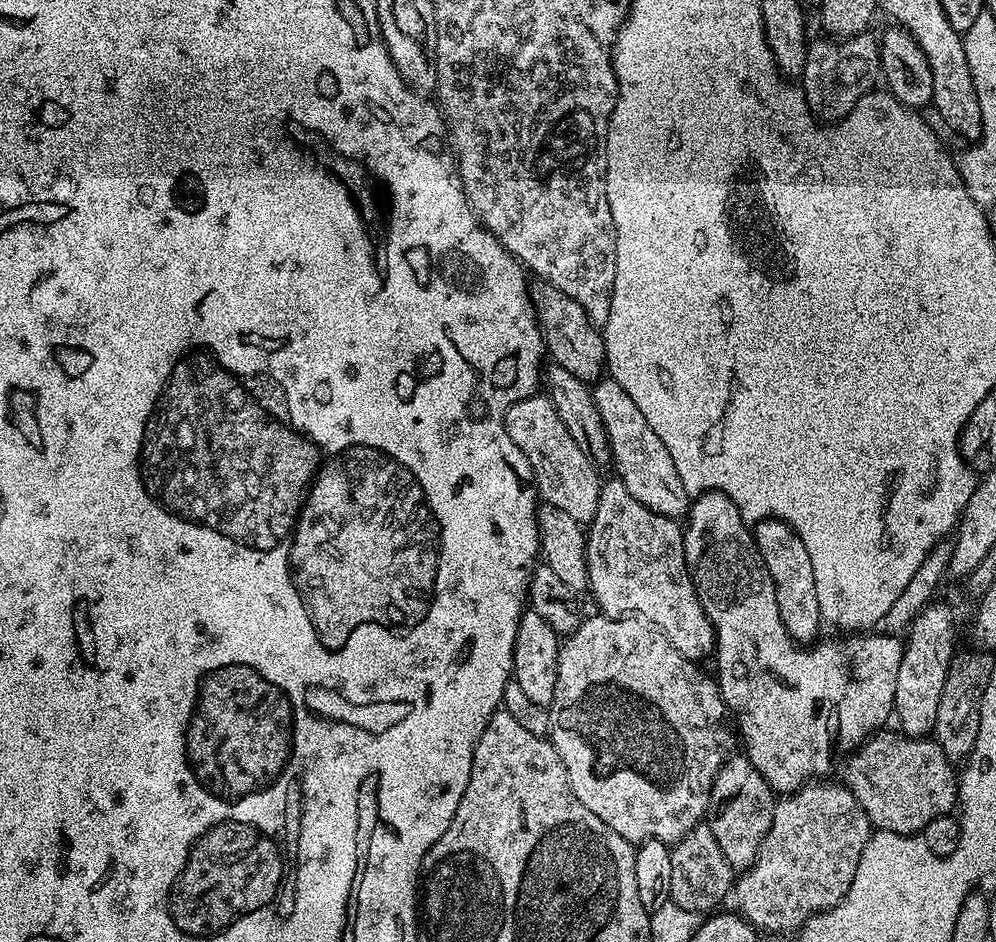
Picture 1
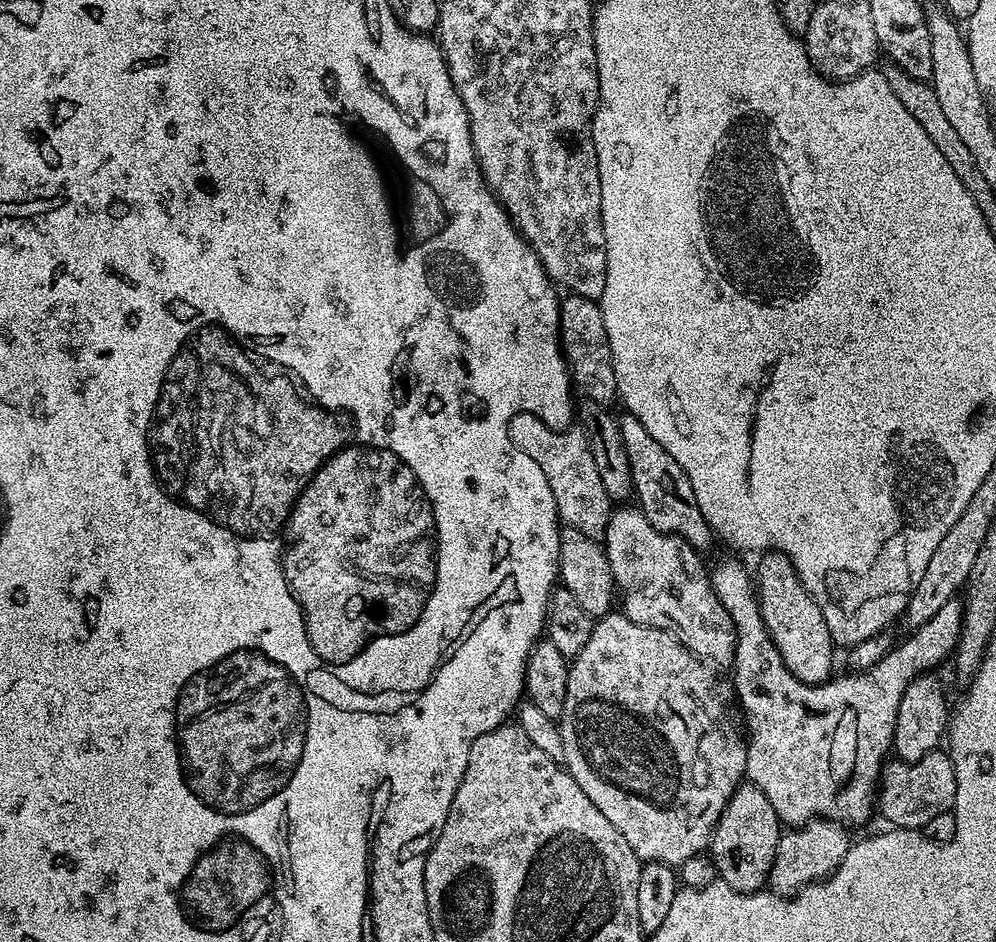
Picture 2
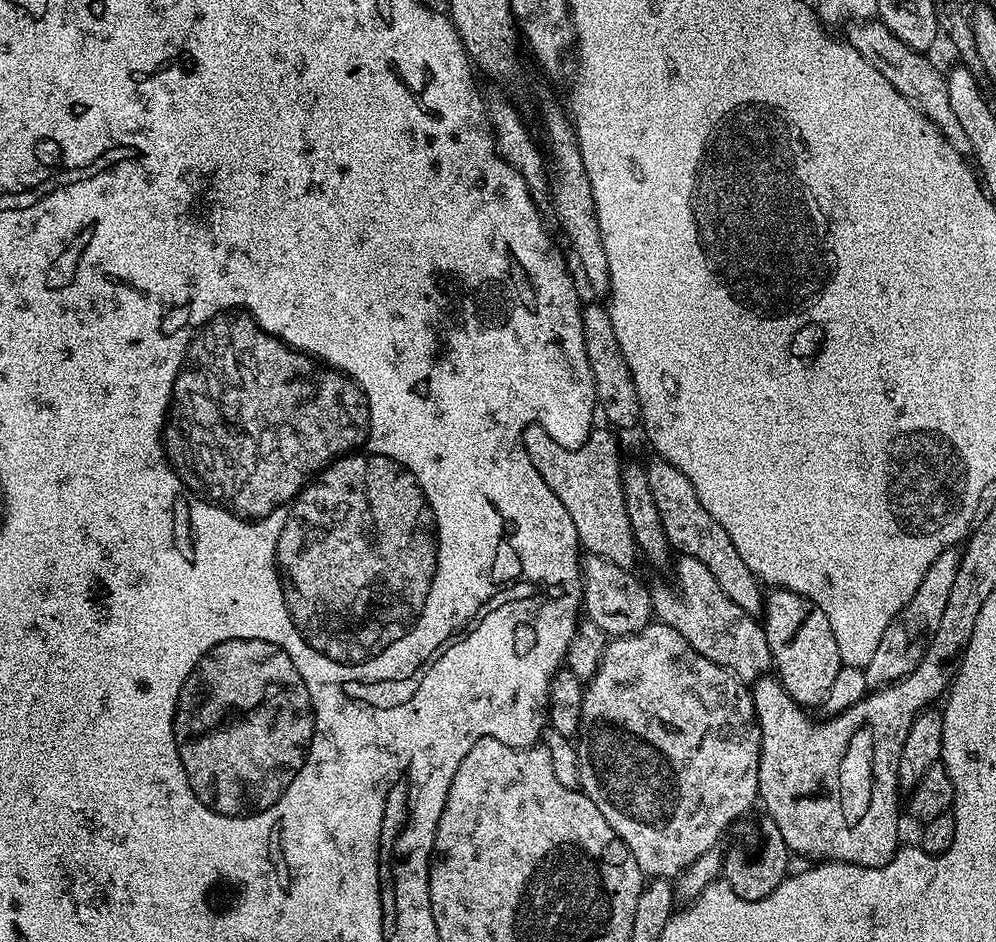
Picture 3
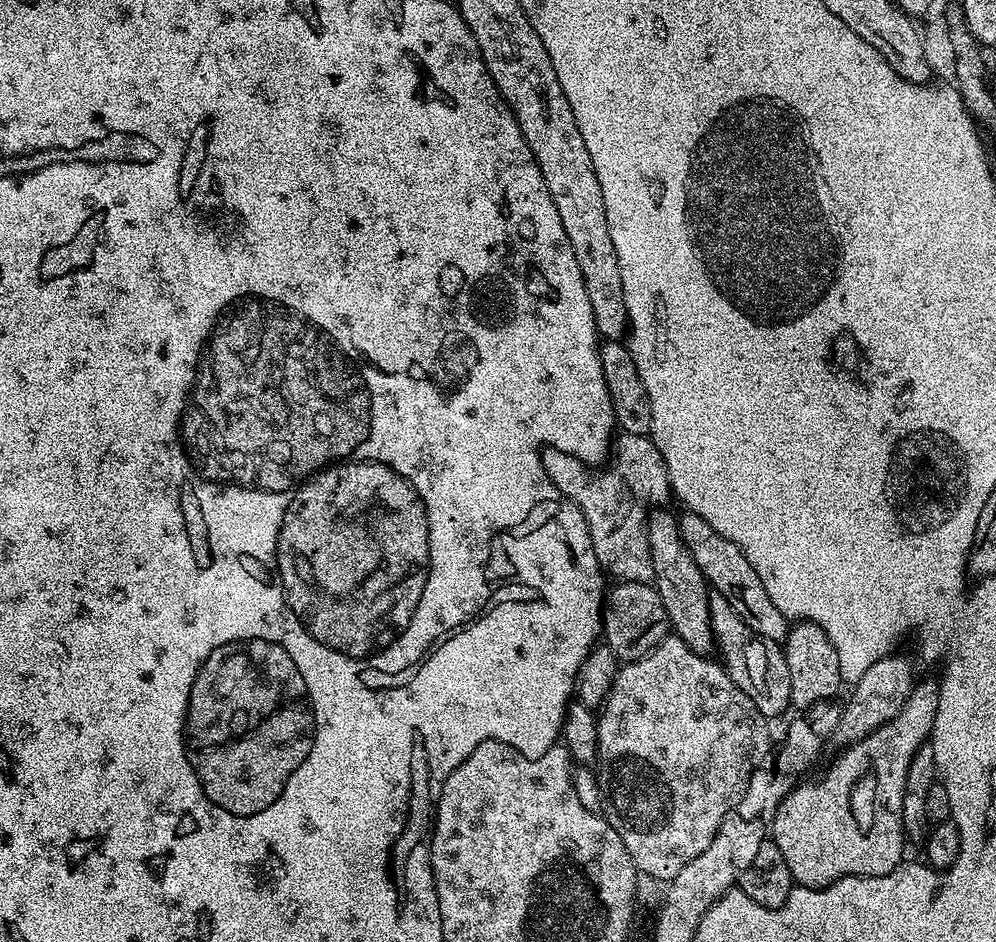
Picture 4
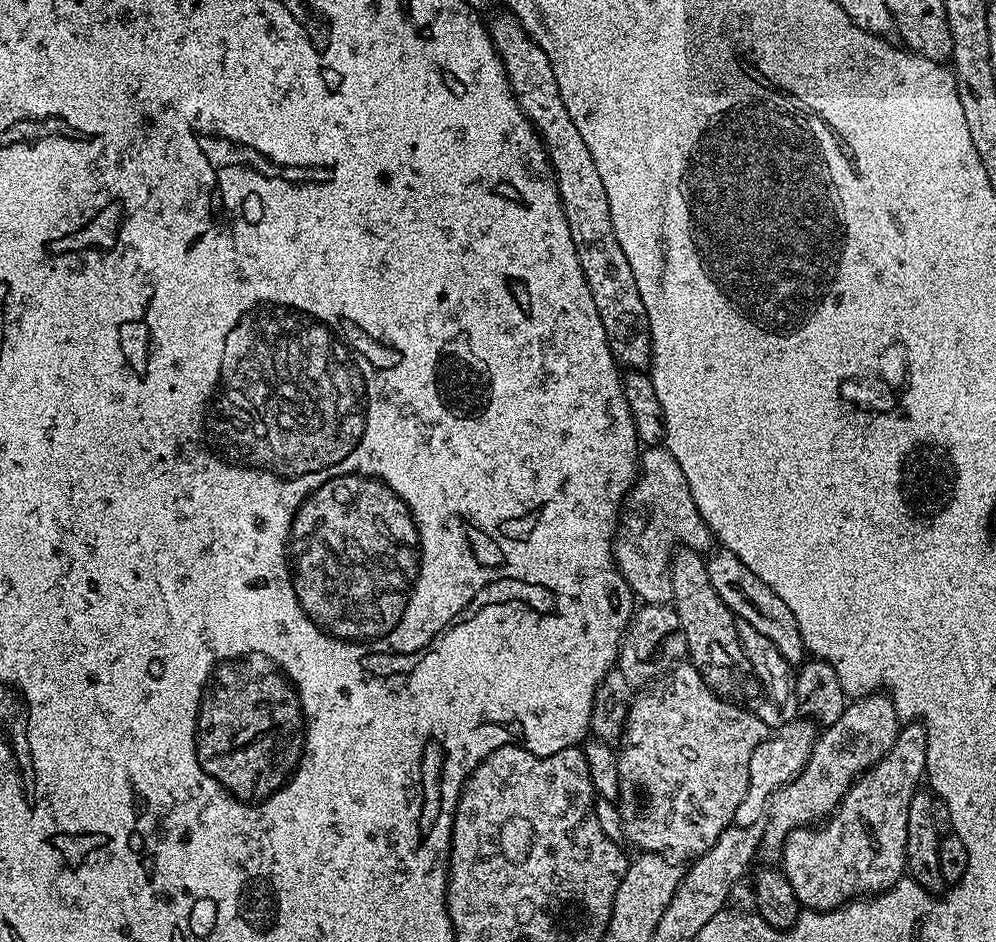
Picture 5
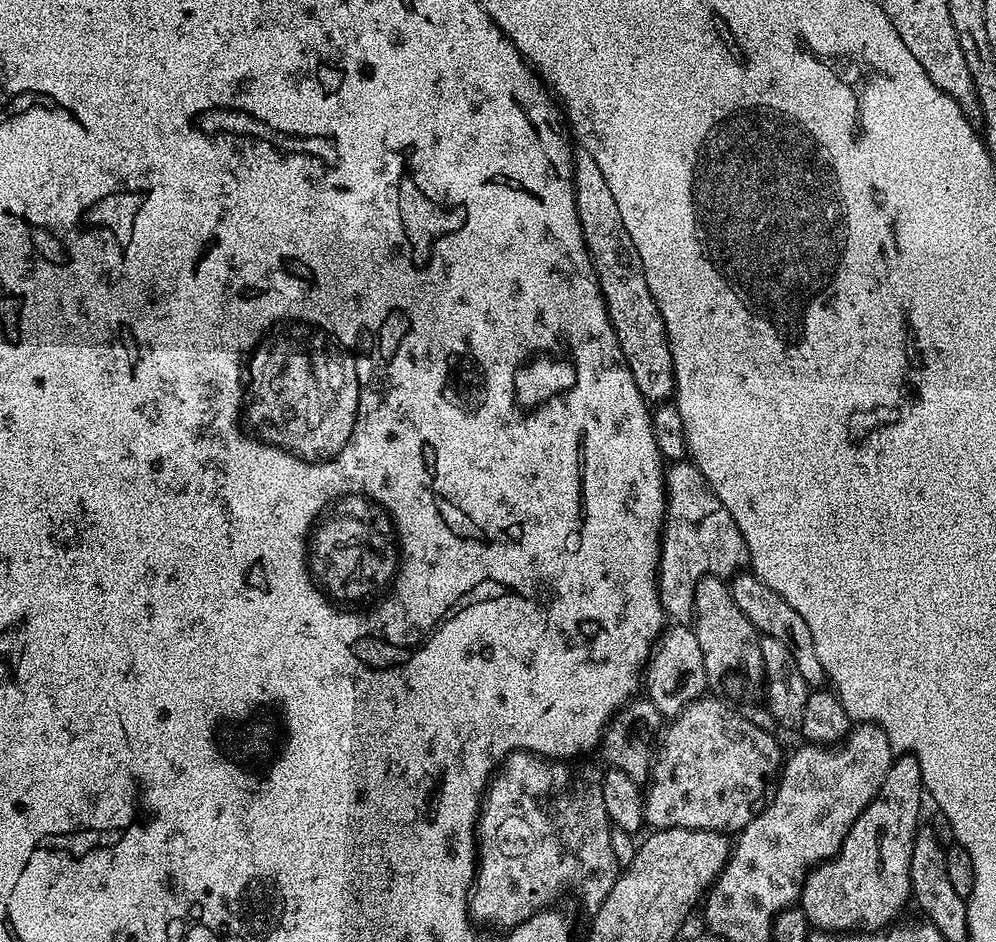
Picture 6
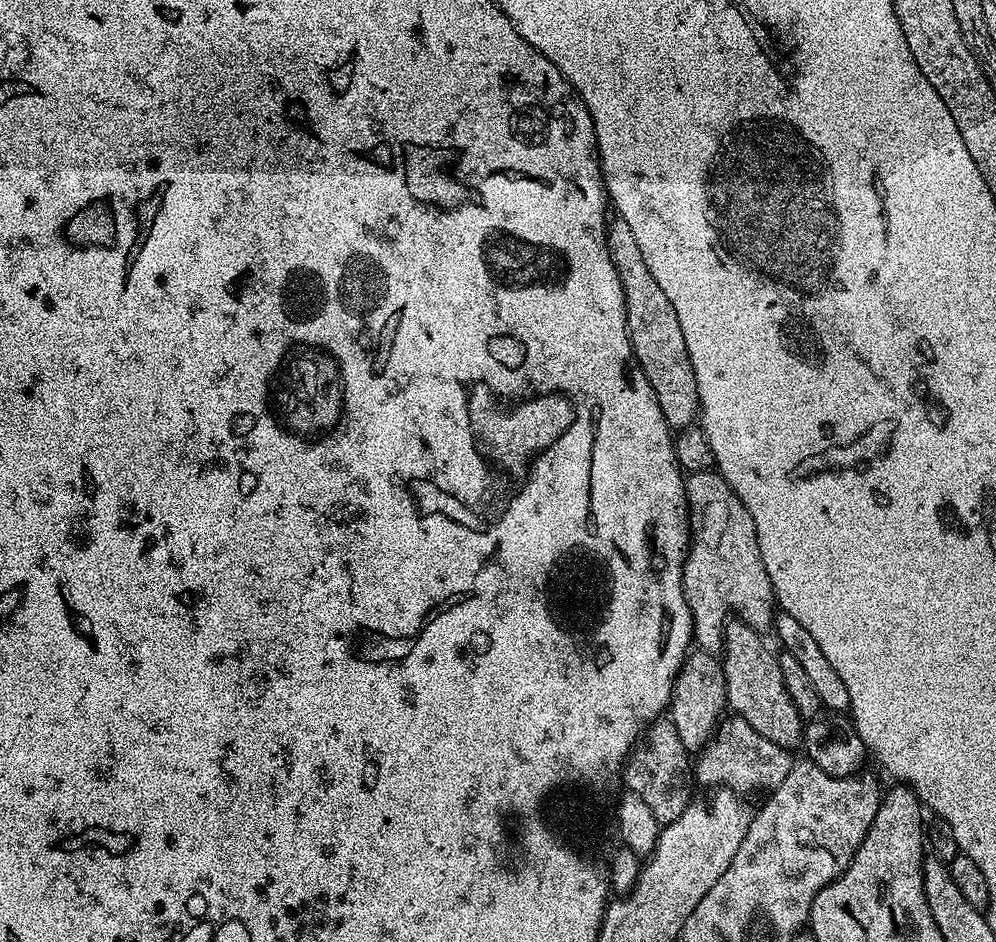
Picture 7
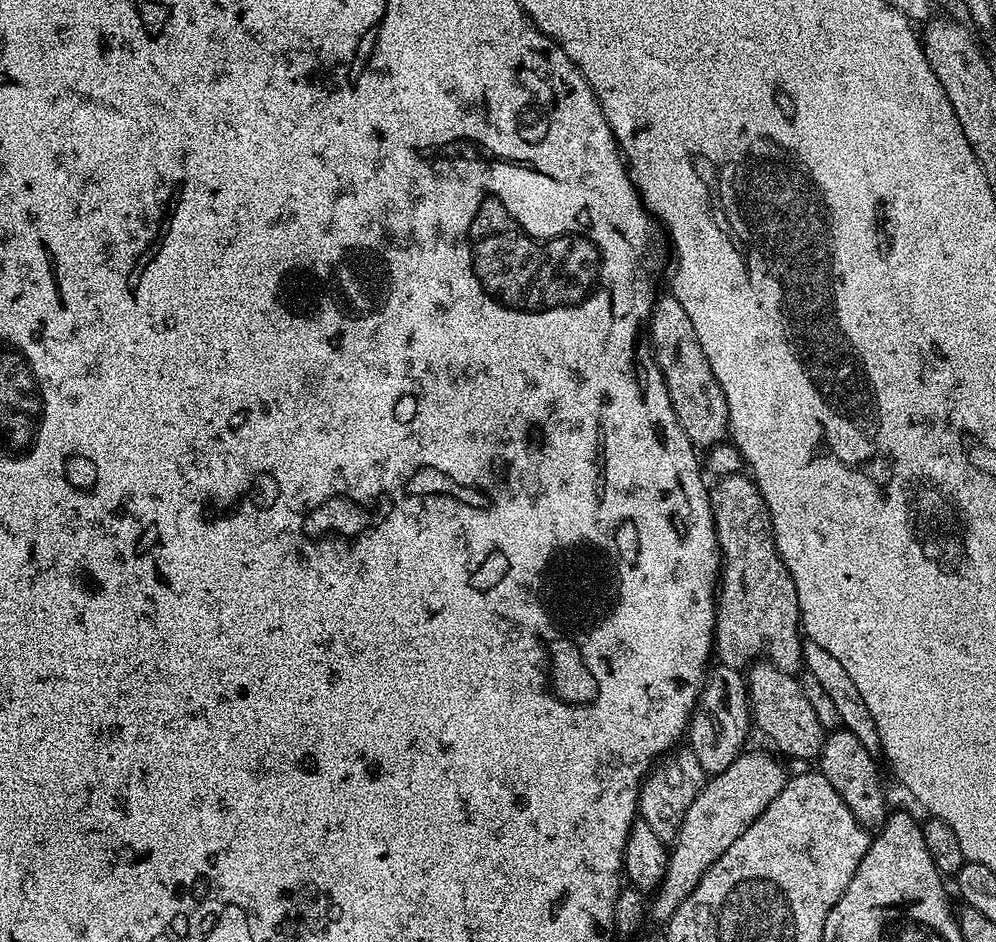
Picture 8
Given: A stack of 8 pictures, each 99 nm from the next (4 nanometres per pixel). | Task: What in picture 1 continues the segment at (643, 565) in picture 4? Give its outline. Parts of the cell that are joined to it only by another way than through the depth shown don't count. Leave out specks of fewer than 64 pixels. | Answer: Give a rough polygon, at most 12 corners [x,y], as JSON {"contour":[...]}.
{"contour":[[548,397],[511,404],[504,429],[539,499],[581,526],[602,476]]}

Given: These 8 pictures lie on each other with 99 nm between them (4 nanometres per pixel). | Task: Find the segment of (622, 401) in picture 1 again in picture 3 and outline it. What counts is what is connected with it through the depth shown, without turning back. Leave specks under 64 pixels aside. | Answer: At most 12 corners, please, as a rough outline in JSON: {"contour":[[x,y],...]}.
{"contour":[[647,461],[669,545],[698,558],[730,602],[759,617],[761,581],[690,478]]}

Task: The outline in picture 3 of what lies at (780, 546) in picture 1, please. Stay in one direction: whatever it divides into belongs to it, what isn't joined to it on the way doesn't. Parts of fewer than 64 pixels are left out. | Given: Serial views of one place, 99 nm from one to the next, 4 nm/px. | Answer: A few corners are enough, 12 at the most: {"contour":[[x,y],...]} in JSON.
{"contour":[[772,588],[762,623],[775,675],[805,710],[842,667],[830,618]]}

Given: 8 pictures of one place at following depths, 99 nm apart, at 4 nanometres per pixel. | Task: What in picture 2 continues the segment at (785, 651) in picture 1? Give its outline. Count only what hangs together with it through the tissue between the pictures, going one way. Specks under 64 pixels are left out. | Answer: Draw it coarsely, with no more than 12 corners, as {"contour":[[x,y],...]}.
{"contour":[[753,573],[710,575],[736,623],[747,779],[781,825],[866,823],[898,702],[955,653],[959,599],[862,672],[804,684]]}

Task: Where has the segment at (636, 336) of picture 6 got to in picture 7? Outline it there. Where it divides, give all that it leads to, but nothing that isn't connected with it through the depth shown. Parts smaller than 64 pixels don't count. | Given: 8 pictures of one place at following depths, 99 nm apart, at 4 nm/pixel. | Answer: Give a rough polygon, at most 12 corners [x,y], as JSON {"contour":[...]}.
{"contour":[[607,221],[636,362],[669,428],[700,415],[670,298],[634,230]]}

